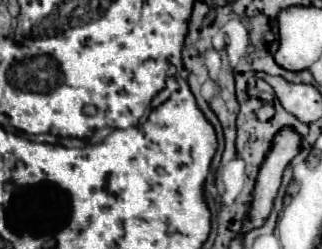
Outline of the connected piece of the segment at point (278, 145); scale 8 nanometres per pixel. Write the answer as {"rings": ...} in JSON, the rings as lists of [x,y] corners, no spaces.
{"rings":[[[283,127],[275,133],[271,141],[271,149],[263,159],[261,171],[255,181],[255,195],[253,195],[253,211],[249,211],[245,221],[245,231],[261,227],[271,213],[273,199],[281,185],[283,169],[289,161],[301,151],[301,135],[293,127]]]}

